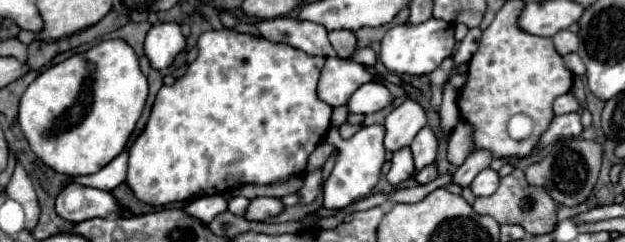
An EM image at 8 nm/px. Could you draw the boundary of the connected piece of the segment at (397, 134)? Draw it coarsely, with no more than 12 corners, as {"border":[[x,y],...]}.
{"border":[[411,99],[385,119],[385,149],[409,147],[425,127],[425,111]]}

